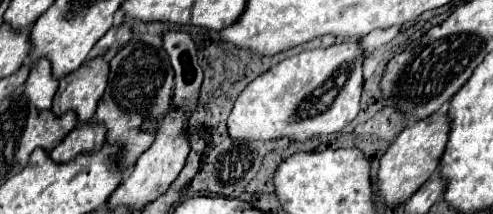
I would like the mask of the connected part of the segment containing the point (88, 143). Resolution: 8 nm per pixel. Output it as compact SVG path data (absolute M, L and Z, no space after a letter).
M94 121L78 125L72 133L66 135L62 143L58 143L58 147L54 147L50 157L56 163L68 163L68 159L97 151L106 141L106 132L104 125Z

